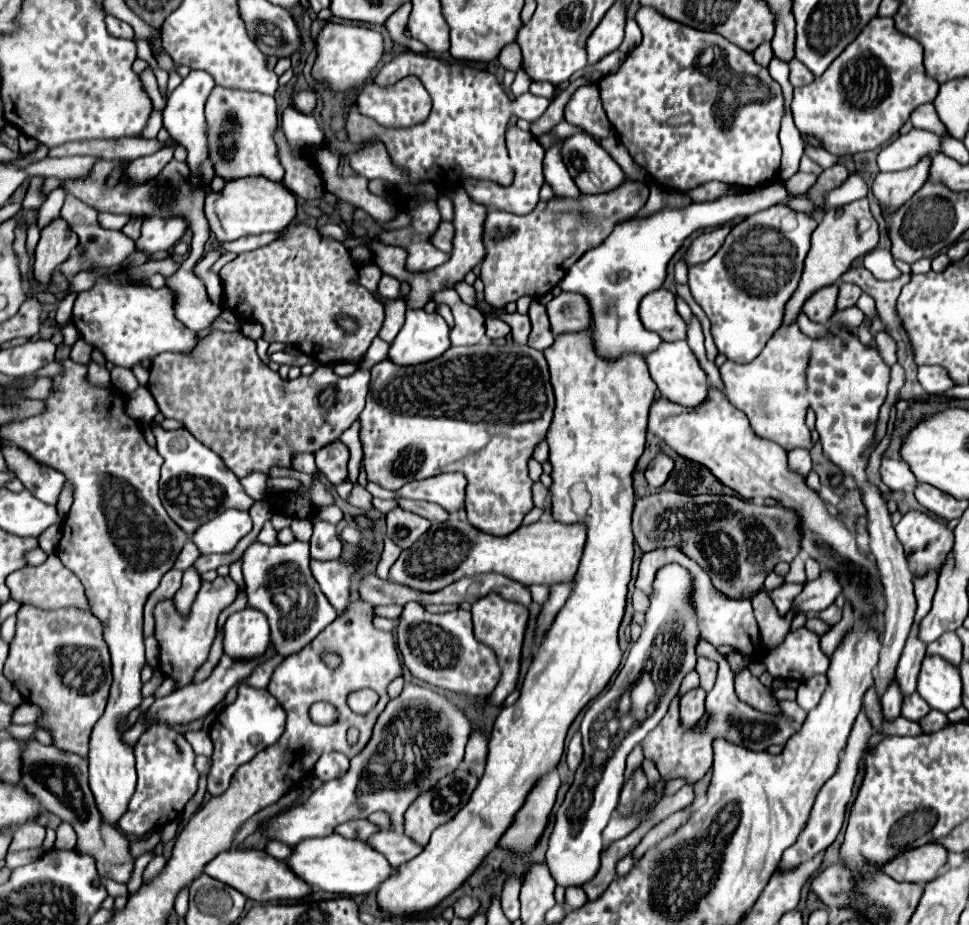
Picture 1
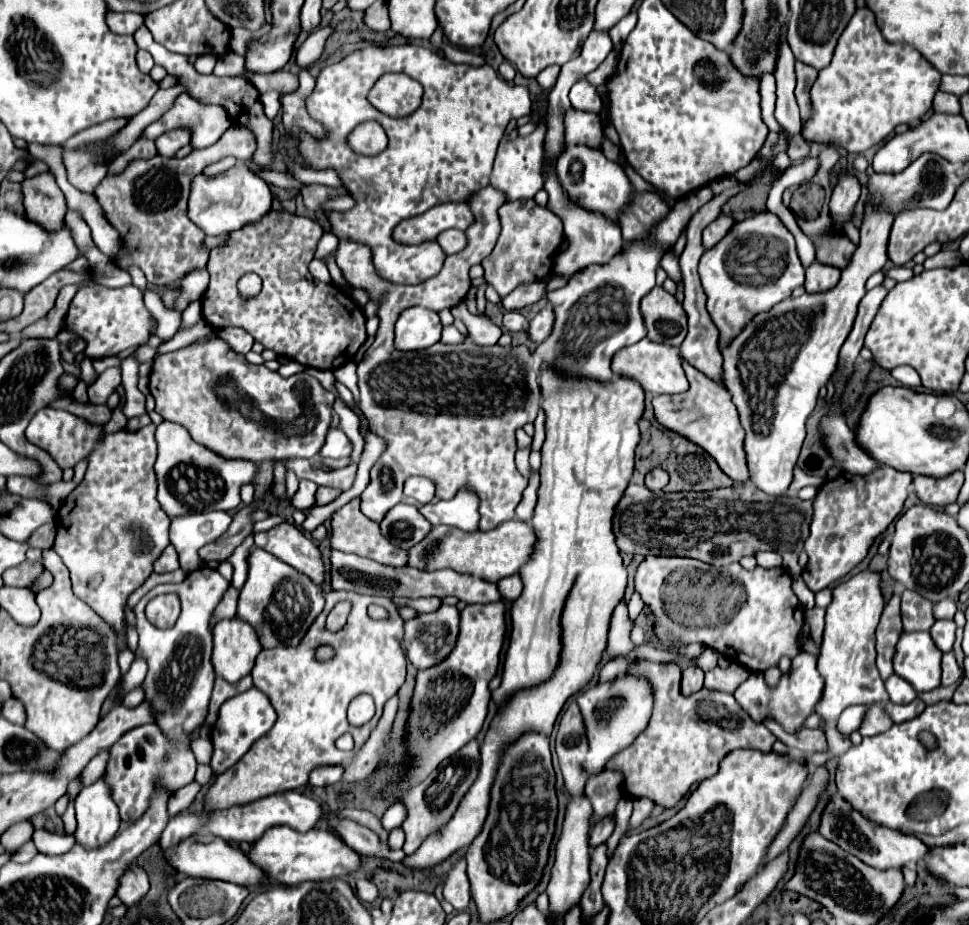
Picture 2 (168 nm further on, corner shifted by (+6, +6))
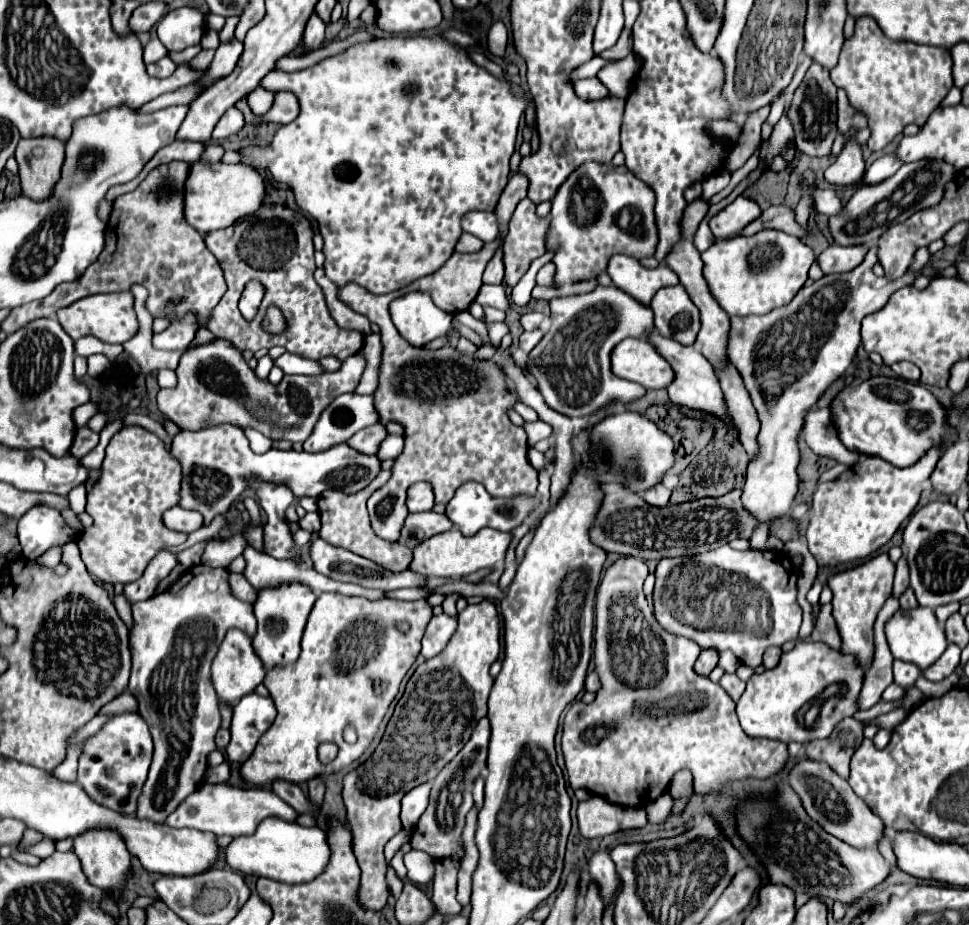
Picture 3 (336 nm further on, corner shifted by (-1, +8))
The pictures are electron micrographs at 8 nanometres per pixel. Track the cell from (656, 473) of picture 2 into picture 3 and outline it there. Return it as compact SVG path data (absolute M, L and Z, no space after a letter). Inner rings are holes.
M657 484L655 488L649 488L649 490L643 494L643 500L647 500L647 504L651 504L651 506L663 508L663 506L669 504L669 496L671 496L671 490L665 488L663 484Z

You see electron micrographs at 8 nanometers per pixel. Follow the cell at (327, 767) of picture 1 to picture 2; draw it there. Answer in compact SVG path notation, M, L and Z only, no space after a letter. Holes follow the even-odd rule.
M320 766L320 768L312 770L312 774L310 774L310 784L312 784L312 786L336 784L336 782L340 782L342 774L344 774L344 766Z

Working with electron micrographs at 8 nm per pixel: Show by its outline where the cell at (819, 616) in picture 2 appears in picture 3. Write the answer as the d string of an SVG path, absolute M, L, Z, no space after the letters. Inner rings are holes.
M821 604L819 614L817 614L817 622L813 626L813 632L807 638L803 638L803 640L805 642L819 640L819 642L829 644L833 650L841 648L841 636L839 636L835 618L831 616L831 604Z

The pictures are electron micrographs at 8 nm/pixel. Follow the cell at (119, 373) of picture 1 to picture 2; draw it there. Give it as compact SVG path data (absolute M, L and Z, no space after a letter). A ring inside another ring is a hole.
M108 368L98 376L98 380L88 386L88 398L92 404L104 404L106 398L114 392L114 388L120 384L120 370L118 368ZM100 398L100 400L98 400Z

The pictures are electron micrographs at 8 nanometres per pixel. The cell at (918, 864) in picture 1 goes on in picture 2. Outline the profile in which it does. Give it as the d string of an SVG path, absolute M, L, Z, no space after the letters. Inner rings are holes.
M840 796L832 798L828 808L822 814L820 834L832 842L836 842L842 850L848 850L848 854L860 858L868 866L874 866L878 870L888 868L904 868L910 862L920 862L928 854L928 846L912 836L912 834L900 834L896 830L888 830L884 826L876 826L874 822L868 822L860 812L852 810L848 802L844 802Z

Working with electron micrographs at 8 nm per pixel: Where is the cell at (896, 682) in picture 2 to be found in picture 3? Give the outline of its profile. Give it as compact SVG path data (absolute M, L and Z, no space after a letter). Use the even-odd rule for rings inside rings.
M895 660L893 662L893 676L895 676L895 684L899 684L901 688L911 688L913 682L921 676L921 672L919 672L919 668L915 668L915 664Z

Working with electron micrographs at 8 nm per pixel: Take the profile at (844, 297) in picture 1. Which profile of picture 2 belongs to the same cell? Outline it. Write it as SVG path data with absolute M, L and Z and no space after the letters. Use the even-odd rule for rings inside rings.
M866 202L860 246L848 268L842 270L836 288L824 294L788 298L770 312L758 314L722 352L722 384L732 394L746 430L744 450L752 482L770 496L784 496L792 482L792 468L806 436L806 418L816 406L818 390L836 370L838 352L852 330L858 302L866 294L864 284L874 272L874 222L894 222L894 216L886 206Z

